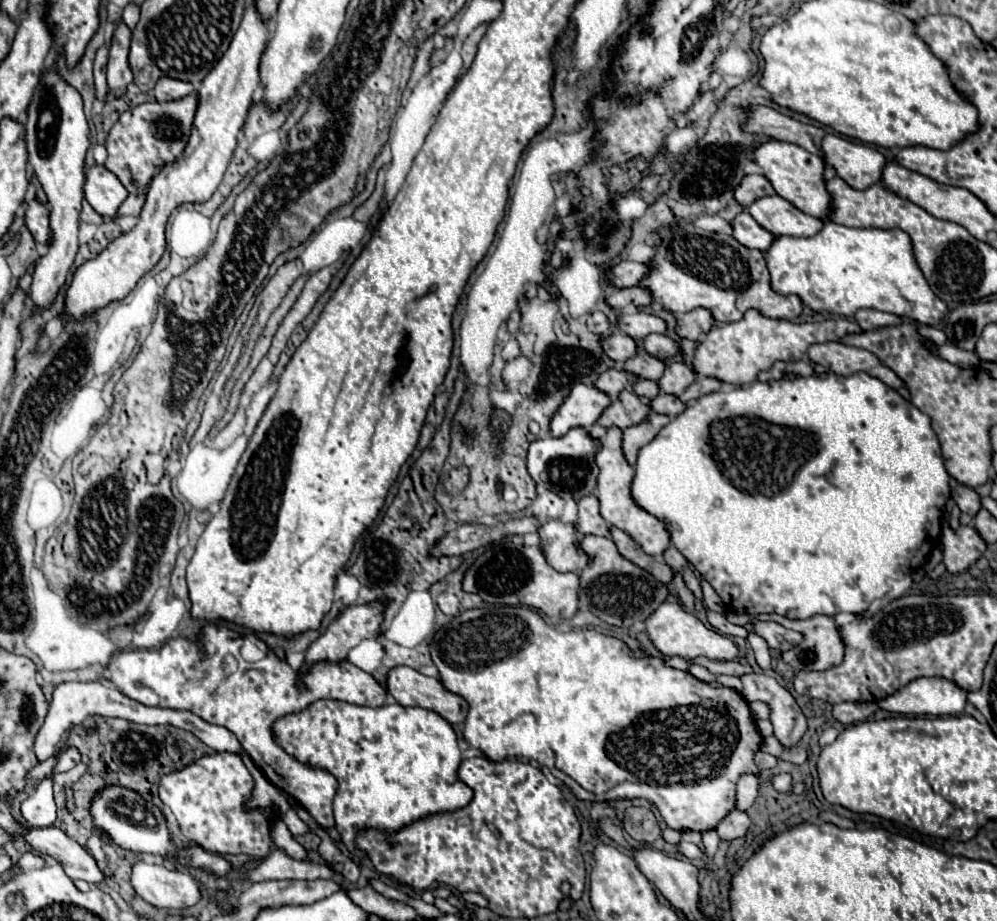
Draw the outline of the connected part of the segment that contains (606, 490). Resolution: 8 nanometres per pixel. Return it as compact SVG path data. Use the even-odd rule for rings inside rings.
M611 427L607 431L607 435L601 439L603 449L597 453L597 465L599 465L599 479L597 479L597 497L601 501L601 517L609 523L615 525L619 529L623 529L625 533L629 533L645 553L653 555L655 559L663 557L663 551L669 547L669 537L667 535L667 527L661 519L657 519L655 515L643 511L631 497L631 481L635 477L635 469L627 463L627 459L623 459L623 449L621 449L621 441L623 441L623 431L619 427Z

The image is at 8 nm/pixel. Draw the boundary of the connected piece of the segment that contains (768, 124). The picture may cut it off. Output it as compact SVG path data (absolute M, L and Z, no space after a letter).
M755 107L753 113L755 113L753 119L747 119L743 125L745 131L769 135L777 141L795 143L795 145L807 149L809 153L823 155L821 139L825 137L825 131L821 127L805 125L805 123L795 121L787 115L781 115L779 111L769 109L769 107Z

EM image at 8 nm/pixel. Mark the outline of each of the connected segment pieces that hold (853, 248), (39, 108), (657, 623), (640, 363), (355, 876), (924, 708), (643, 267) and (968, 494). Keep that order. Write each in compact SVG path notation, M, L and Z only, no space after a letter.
M825 221L823 229L813 237L777 237L765 253L765 259L771 273L771 287L781 295L799 295L813 311L853 317L859 309L877 309L931 327L939 325L949 311L923 279L923 273L915 263L911 237L901 229L853 229Z
M49 69L41 75L39 87L35 87L33 99L27 107L27 151L29 163L41 181L49 199L49 245L47 253L37 259L35 271L29 283L29 299L35 309L49 309L65 285L67 273L77 255L77 231L79 231L79 211L83 201L83 161L89 149L89 125L83 113L83 99L79 91L69 85L57 71Z
M669 599L665 601L647 621L647 633L651 637L651 641L655 643L655 647L663 653L663 655L681 655L687 659L693 659L697 655L705 655L713 661L733 661L739 653L739 647L733 643L731 637L725 637L709 627L705 627L693 613L685 611L681 607L681 603Z
M647 351L637 353L635 357L631 357L625 363L625 369L639 375L641 379L651 379L651 381L659 381L663 371L665 371L665 361L655 359L653 355L647 355Z
M351 859L347 861L347 865L344 864L342 875L349 882L356 884L360 877L360 869L358 865Z
M921 677L879 701L881 709L903 715L959 715L967 705L967 693L947 679Z
M621 261L619 265L615 265L607 277L613 285L617 287L633 287L637 285L641 279L645 279L649 273L649 263L635 263L635 261Z
M957 485L953 497L955 497L955 501L957 501L957 505L959 505L959 509L963 513L969 513L971 517L975 517L979 513L979 509L981 509L981 497L977 495L975 489L965 487L965 485Z

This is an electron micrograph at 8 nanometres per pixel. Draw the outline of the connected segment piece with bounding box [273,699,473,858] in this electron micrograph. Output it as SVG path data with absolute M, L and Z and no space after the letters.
M315 701L311 707L297 715L281 717L273 723L279 745L295 755L303 763L327 769L339 781L339 789L333 801L337 831L350 852L363 858L364 852L355 845L355 835L363 829L377 829L383 833L395 833L421 817L429 817L443 811L457 811L473 799L473 791L459 781L457 769L461 763L461 749L457 745L457 733L453 727L435 711L421 707L383 705L365 707L351 705L345 701Z

